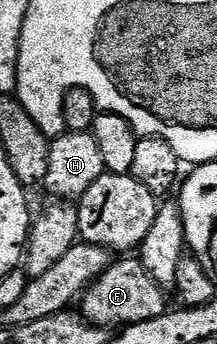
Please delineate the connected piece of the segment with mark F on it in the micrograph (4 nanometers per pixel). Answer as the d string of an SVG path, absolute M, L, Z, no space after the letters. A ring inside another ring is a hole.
M118 259L111 263L82 294L80 312L90 324L103 327L111 327L110 325L125 327L144 323L148 319L156 319L168 312L167 290L161 289L156 279L152 279L152 275L144 271L141 260L126 260L130 259Z

